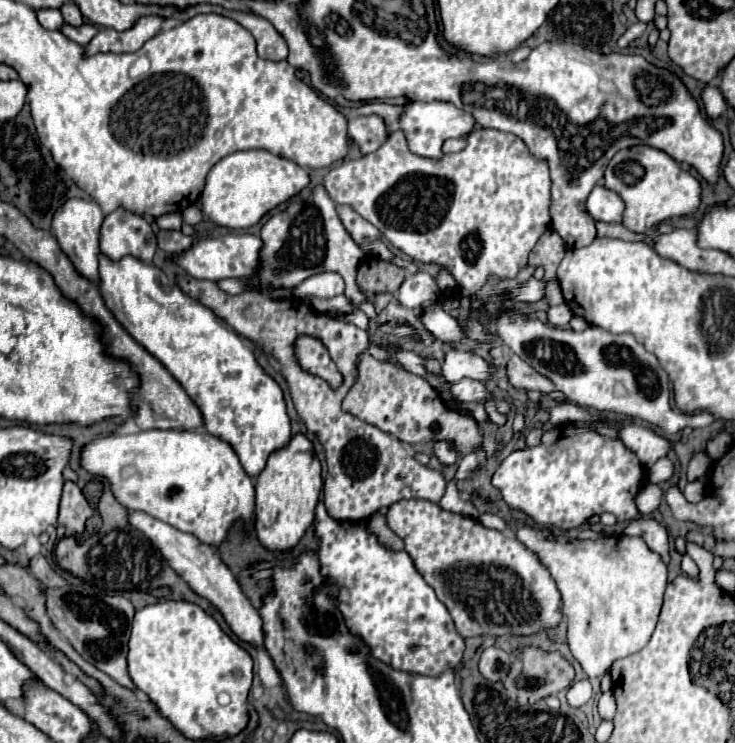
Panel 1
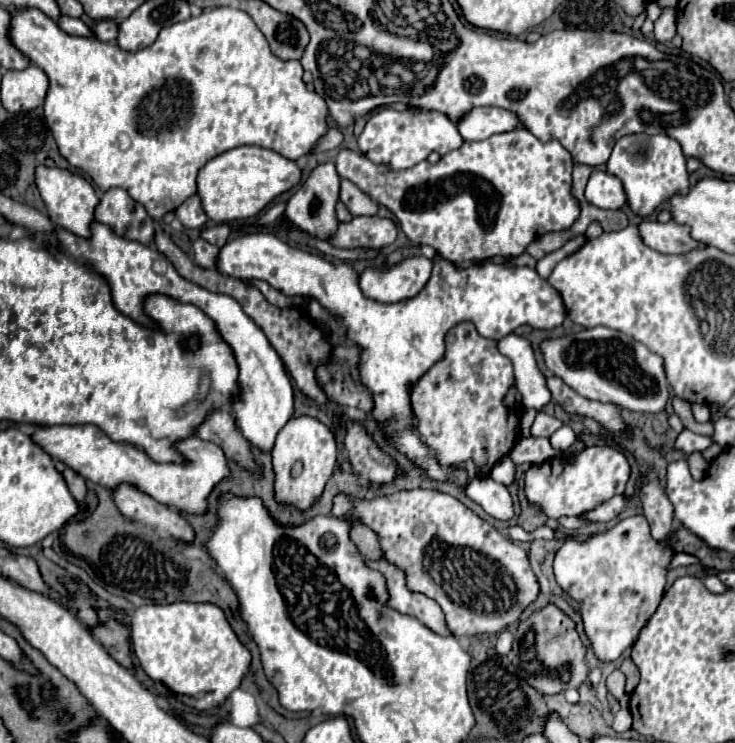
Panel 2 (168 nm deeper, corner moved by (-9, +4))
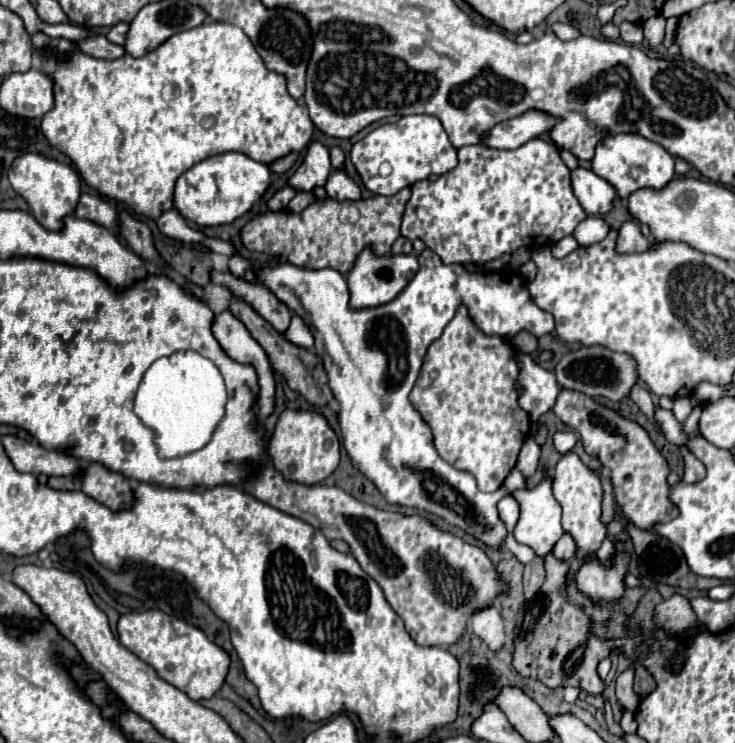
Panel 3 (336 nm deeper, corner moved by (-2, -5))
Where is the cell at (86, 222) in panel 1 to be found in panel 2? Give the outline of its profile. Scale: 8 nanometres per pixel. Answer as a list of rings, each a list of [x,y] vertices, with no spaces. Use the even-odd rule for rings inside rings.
[[[39,167],[37,171],[37,187],[41,191],[41,197],[47,205],[47,215],[53,221],[53,225],[59,225],[61,229],[89,239],[91,237],[91,223],[95,221],[95,209],[99,205],[99,197],[97,191],[93,189],[93,185],[79,177],[73,175],[69,171],[59,171],[59,169],[47,169],[47,167]]]

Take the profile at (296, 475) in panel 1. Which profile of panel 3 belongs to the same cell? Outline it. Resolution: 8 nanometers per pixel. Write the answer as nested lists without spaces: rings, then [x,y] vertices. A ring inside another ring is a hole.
[[[284,410],[270,438],[268,454],[274,468],[280,470],[286,480],[316,484],[336,470],[340,462],[340,442],[322,414],[314,410]]]

